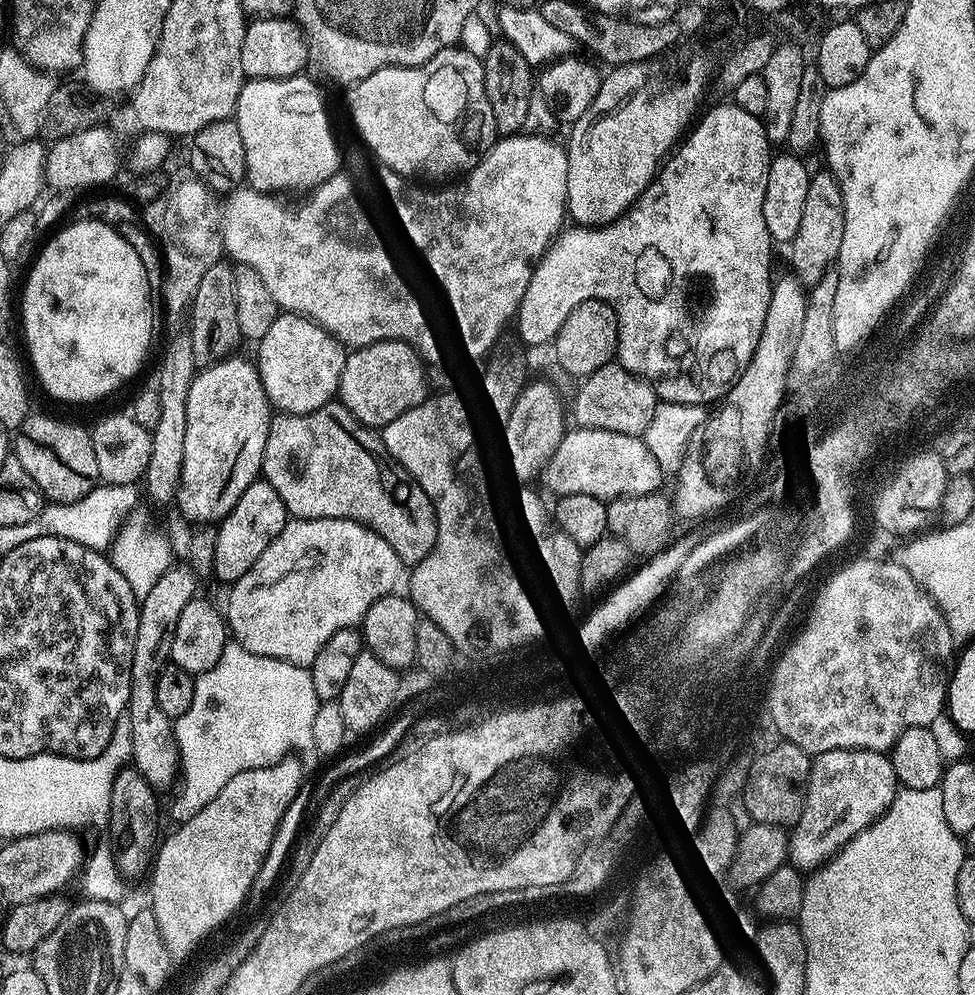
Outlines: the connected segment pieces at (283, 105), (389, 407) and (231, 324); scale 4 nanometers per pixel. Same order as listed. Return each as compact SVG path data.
M307 75L287 76L281 80L245 79L242 90L236 99L234 119L238 134L242 136L242 150L246 166L244 174L247 183L258 192L269 194L283 193L283 188L304 188L311 190L326 182L335 172L340 171L340 148L332 133L332 120L324 105L321 85L315 79L307 80Z
M383 340L365 348L349 351L344 358L338 400L360 424L381 430L399 415L423 403L424 368L426 364L411 348L401 340Z
M219 262L210 266L198 285L186 315L186 334L192 343L197 365L207 366L221 360L242 337L238 326L238 310L234 302L234 274L231 263Z

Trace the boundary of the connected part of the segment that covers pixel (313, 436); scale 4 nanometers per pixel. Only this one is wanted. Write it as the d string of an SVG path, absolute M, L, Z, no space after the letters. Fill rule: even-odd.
M328 408L301 416L273 415L266 448L260 462L262 478L278 494L289 517L298 520L342 518L358 522L390 542L401 565L415 566L426 558L436 540L435 531L419 528L416 520L388 493L380 477L380 464L372 452L351 432L340 425Z

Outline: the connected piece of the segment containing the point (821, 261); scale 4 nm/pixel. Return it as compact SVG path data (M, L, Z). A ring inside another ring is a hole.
M831 170L813 171L812 181L806 190L806 207L802 214L802 226L798 226L798 234L792 239L792 264L795 273L805 285L811 286L819 282L827 268L833 267L836 256L842 246L844 233L844 194L840 183Z

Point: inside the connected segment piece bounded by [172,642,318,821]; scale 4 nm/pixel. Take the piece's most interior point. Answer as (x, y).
(248, 711)

